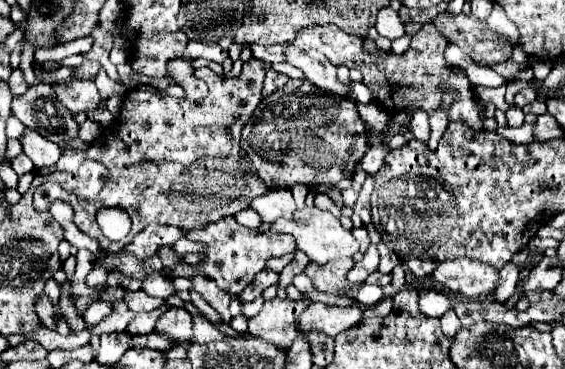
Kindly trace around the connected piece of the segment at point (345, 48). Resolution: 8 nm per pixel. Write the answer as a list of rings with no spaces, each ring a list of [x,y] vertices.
[[[425,23],[413,37],[411,45],[403,55],[395,55],[393,49],[383,49],[385,57],[381,57],[381,49],[367,51],[363,47],[363,39],[357,35],[349,35],[341,31],[335,25],[311,25],[307,29],[301,29],[293,45],[301,49],[319,49],[331,65],[345,65],[347,69],[359,69],[363,73],[363,85],[371,89],[375,105],[379,105],[391,119],[387,121],[383,133],[389,131],[389,125],[393,123],[393,115],[397,111],[427,111],[433,113],[443,103],[443,85],[451,91],[457,91],[457,99],[453,101],[451,109],[447,111],[449,121],[459,121],[469,125],[473,131],[483,131],[483,115],[479,105],[475,103],[477,97],[473,93],[473,87],[465,73],[455,73],[453,65],[445,61],[445,47],[447,39],[435,29],[433,23]]]

